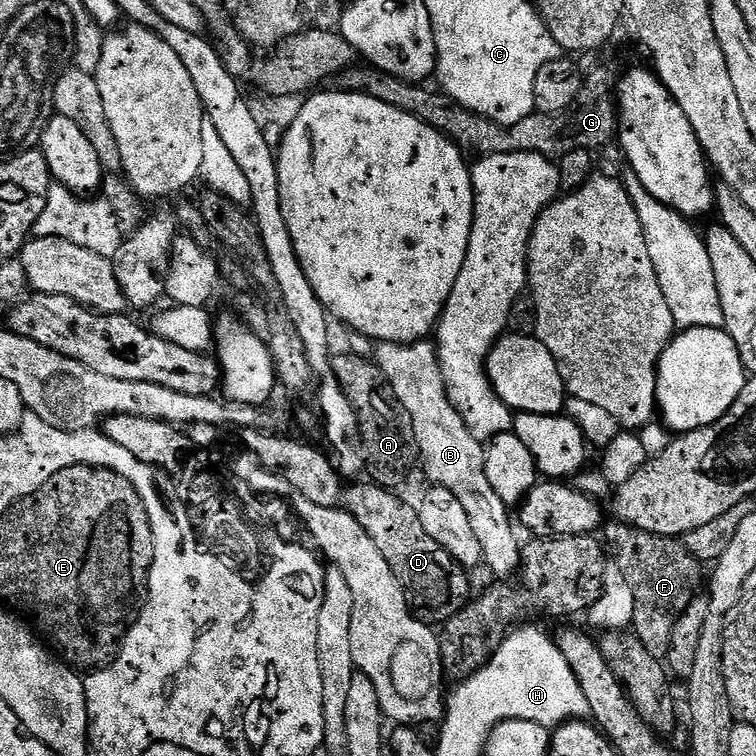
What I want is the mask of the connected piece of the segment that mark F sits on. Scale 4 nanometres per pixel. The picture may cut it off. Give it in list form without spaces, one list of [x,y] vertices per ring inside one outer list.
[[[611,523],[603,525],[602,540],[614,566],[622,570],[626,582],[630,582],[630,590],[634,590],[631,631],[640,639],[642,646],[646,646],[648,653],[663,661],[674,634],[674,622],[682,618],[692,599],[701,595],[706,580],[705,573],[704,576],[700,573],[702,565],[694,558],[694,554],[686,550],[683,539],[643,532],[633,524]]]

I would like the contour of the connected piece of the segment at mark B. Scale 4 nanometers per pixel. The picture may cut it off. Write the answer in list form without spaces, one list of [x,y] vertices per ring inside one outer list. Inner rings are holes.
[[[417,342],[377,343],[375,348],[376,367],[414,422],[414,438],[420,451],[419,463],[422,468],[424,464],[425,474],[432,479],[431,483],[435,487],[450,490],[450,494],[454,494],[454,498],[458,498],[460,505],[466,509],[466,518],[470,518],[470,526],[478,537],[478,546],[482,546],[483,563],[486,568],[488,564],[489,570],[496,575],[495,579],[504,582],[515,577],[520,571],[522,540],[516,537],[516,532],[512,529],[512,520],[508,517],[509,505],[498,498],[494,486],[490,486],[490,478],[486,478],[485,445],[474,438],[470,430],[466,430],[462,414],[454,410],[446,394],[435,347],[428,342]]]

